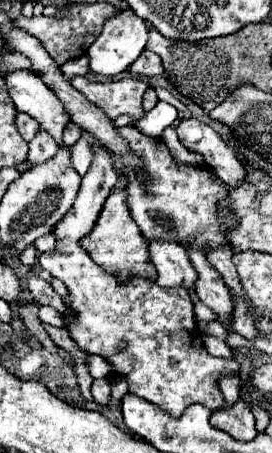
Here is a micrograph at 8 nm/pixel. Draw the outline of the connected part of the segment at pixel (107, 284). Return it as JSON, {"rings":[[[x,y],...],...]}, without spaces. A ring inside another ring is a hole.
{"rings":[[[97,149],[91,169],[81,181],[75,203],[55,225],[53,235],[57,247],[39,255],[39,265],[61,279],[69,291],[67,297],[63,297],[65,305],[75,313],[75,321],[67,325],[69,335],[83,351],[107,359],[111,375],[125,379],[129,393],[151,401],[165,413],[171,413],[171,417],[179,417],[193,403],[217,411],[223,407],[219,377],[223,373],[239,371],[239,363],[235,359],[217,359],[207,353],[201,335],[197,333],[193,303],[187,289],[165,289],[149,279],[137,277],[127,285],[121,285],[113,275],[93,263],[79,243],[81,237],[93,231],[101,205],[107,201],[117,181],[119,177],[111,167],[109,155],[103,149]],[[119,341],[129,343],[127,351],[117,351]]]}

